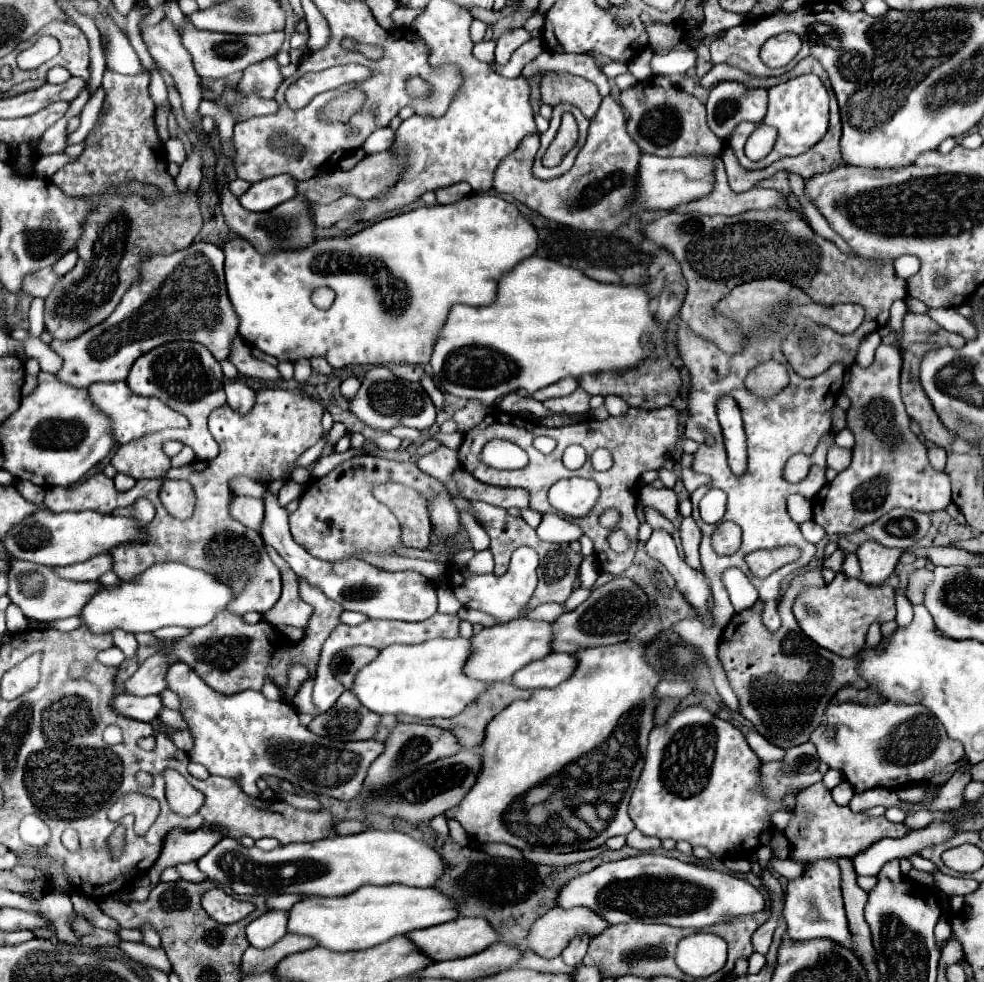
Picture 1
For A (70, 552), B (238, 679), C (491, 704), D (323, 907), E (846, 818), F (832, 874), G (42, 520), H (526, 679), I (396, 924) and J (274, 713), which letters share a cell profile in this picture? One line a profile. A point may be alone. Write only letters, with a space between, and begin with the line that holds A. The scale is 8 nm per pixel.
A G
B
C
D I
E
F
H
J

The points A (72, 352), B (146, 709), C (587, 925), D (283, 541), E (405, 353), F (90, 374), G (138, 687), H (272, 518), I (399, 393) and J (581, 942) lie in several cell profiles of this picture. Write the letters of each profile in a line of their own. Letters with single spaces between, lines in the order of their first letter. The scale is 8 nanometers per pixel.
A F
B
C
D H
E
G
I
J

